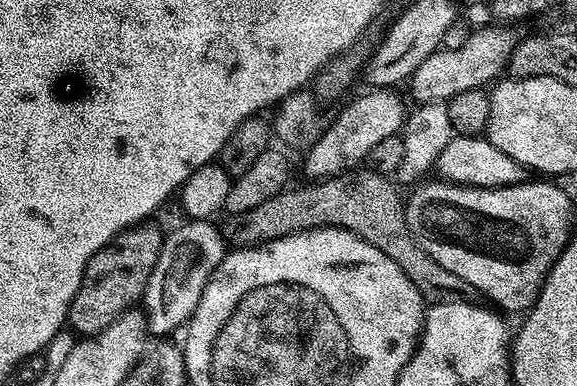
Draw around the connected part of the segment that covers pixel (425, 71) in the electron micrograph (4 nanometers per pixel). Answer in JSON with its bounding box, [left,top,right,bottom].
[409,26,517,104]

